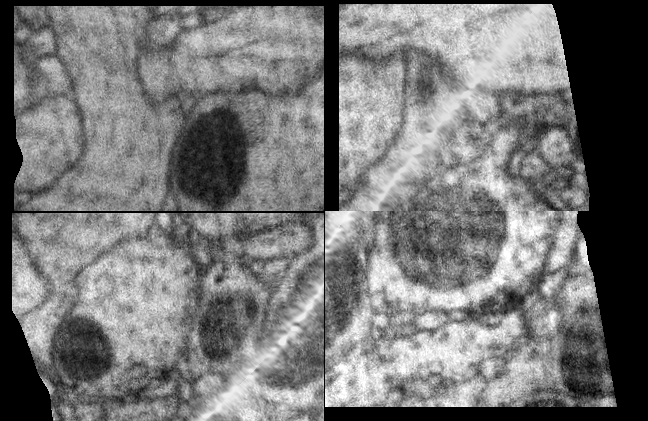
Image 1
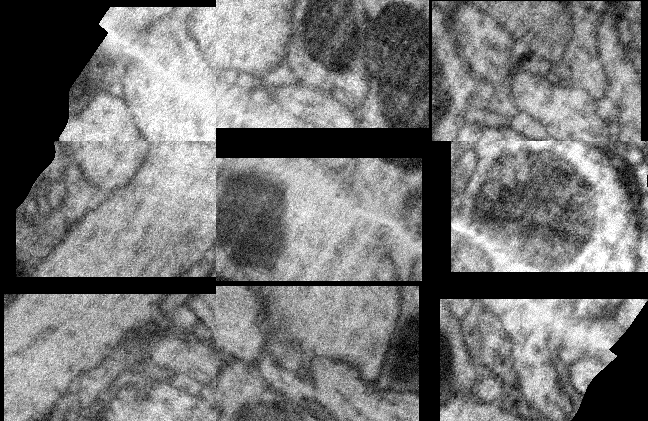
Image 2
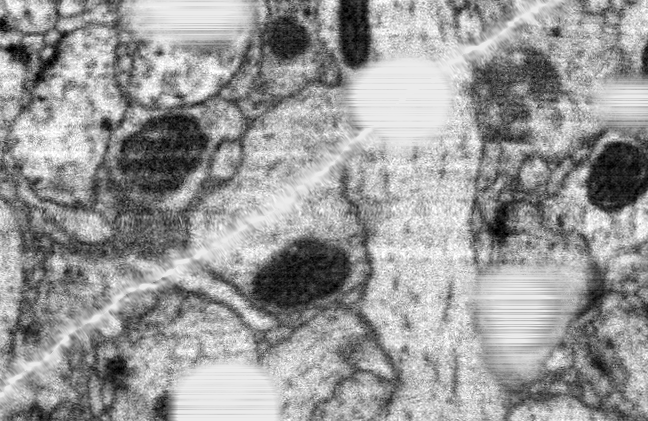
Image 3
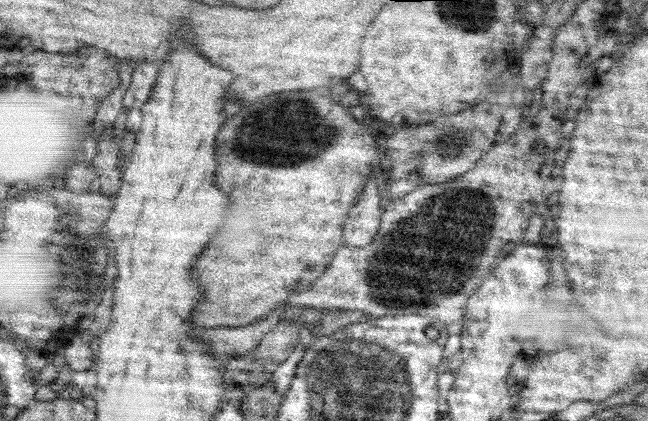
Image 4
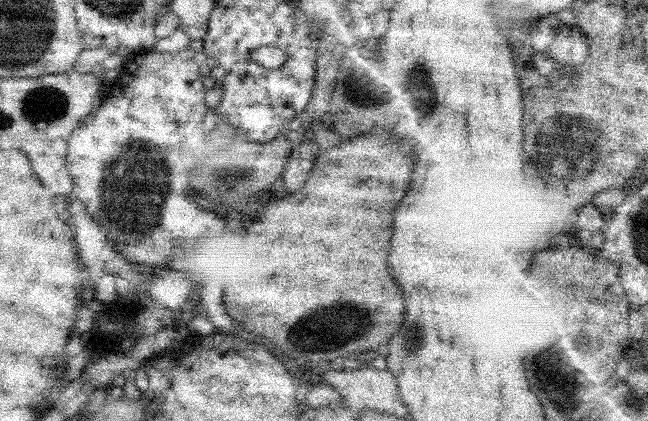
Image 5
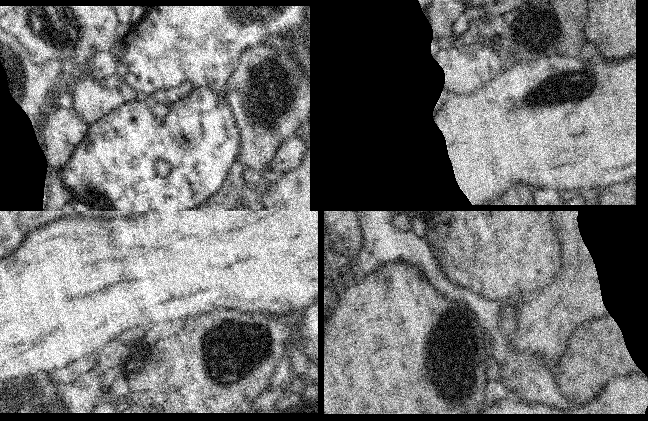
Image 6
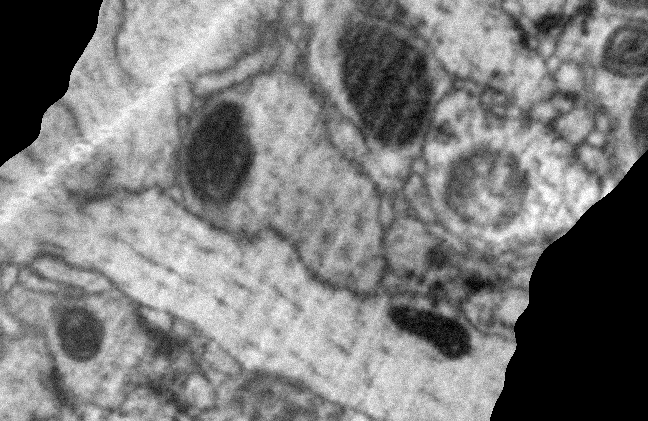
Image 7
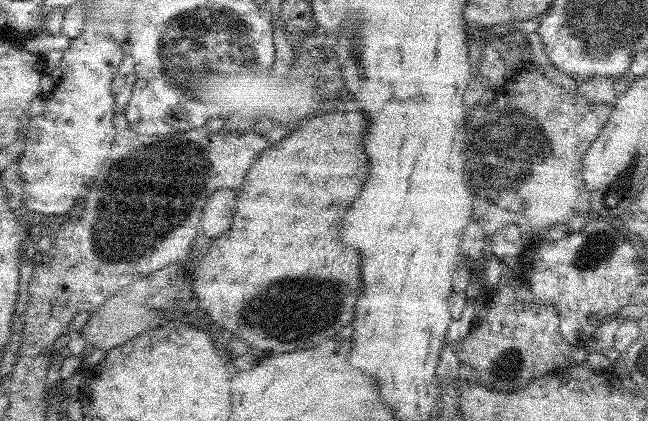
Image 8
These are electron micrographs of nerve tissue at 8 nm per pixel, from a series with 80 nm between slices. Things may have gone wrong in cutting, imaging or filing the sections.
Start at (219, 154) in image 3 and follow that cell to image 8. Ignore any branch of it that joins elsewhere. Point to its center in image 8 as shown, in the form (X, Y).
(218, 217)

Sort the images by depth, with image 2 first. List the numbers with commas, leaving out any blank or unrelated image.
2, 1, 4, 8, 7, 3, 6, 5

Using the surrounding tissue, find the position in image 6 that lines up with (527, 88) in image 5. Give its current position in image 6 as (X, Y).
(601, 189)

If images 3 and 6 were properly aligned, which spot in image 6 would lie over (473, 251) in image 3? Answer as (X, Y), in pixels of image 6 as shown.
(160, 321)

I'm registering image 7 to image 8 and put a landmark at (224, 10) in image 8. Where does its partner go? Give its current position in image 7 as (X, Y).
(520, 218)

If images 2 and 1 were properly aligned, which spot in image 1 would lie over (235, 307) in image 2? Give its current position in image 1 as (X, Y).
(248, 53)

